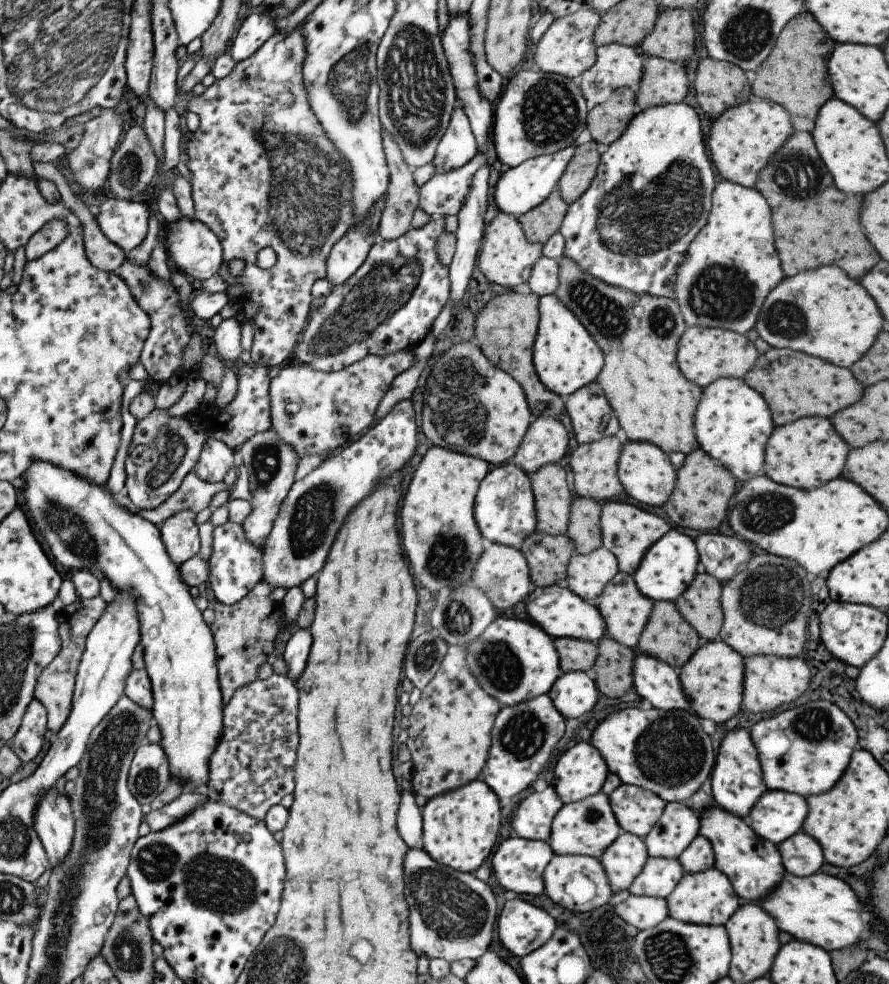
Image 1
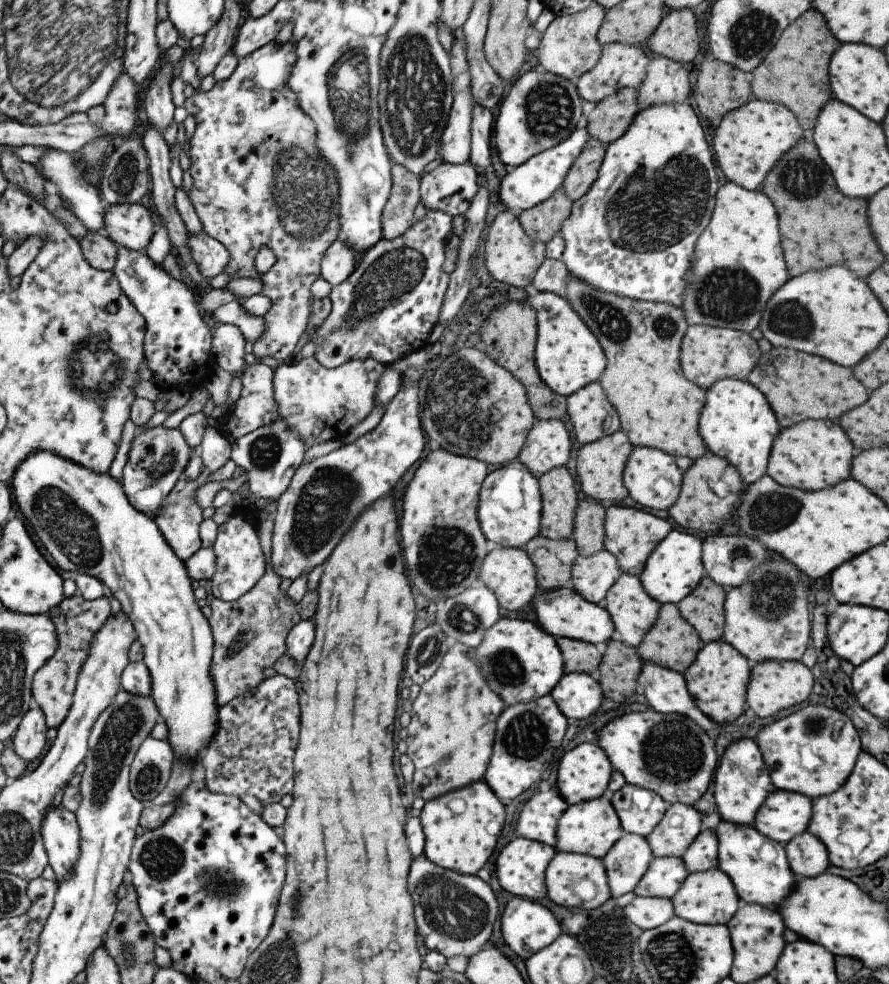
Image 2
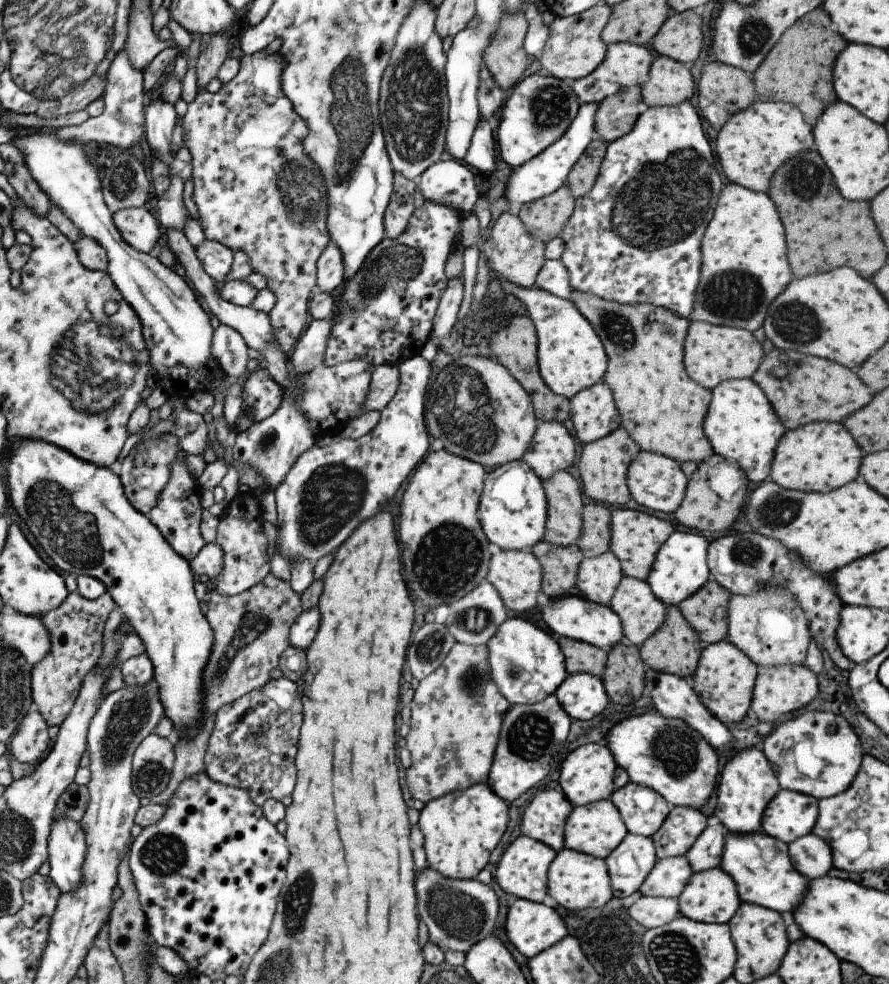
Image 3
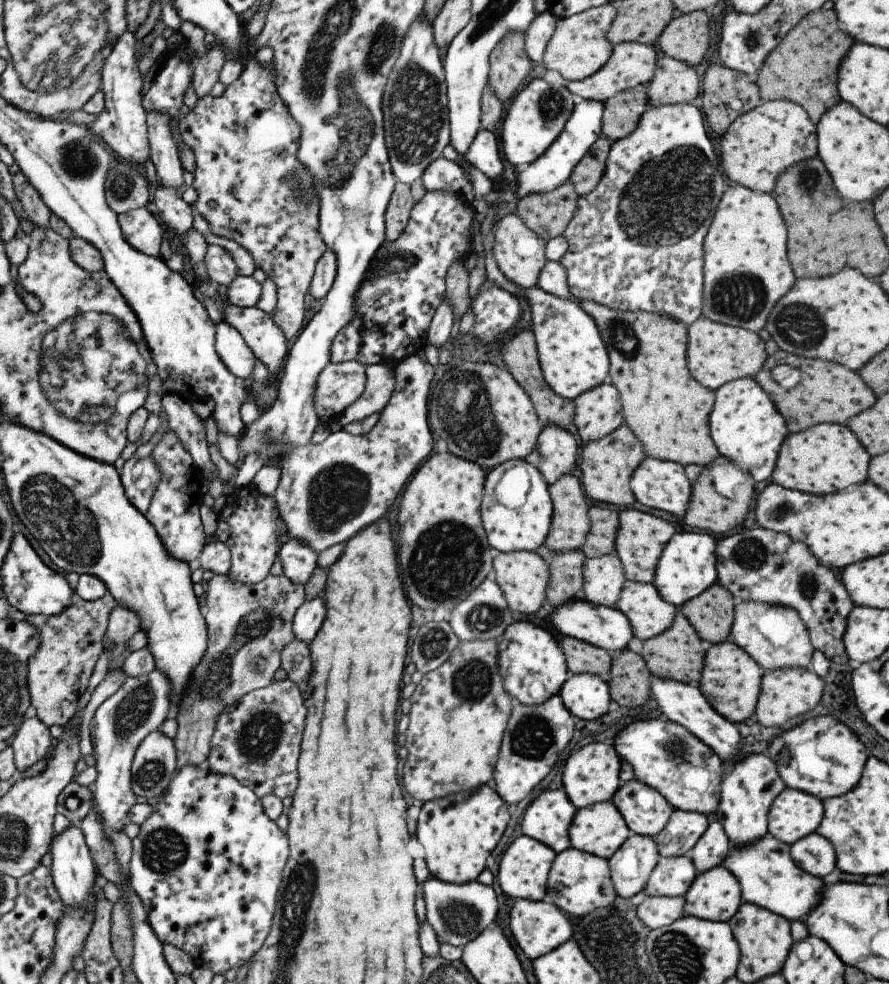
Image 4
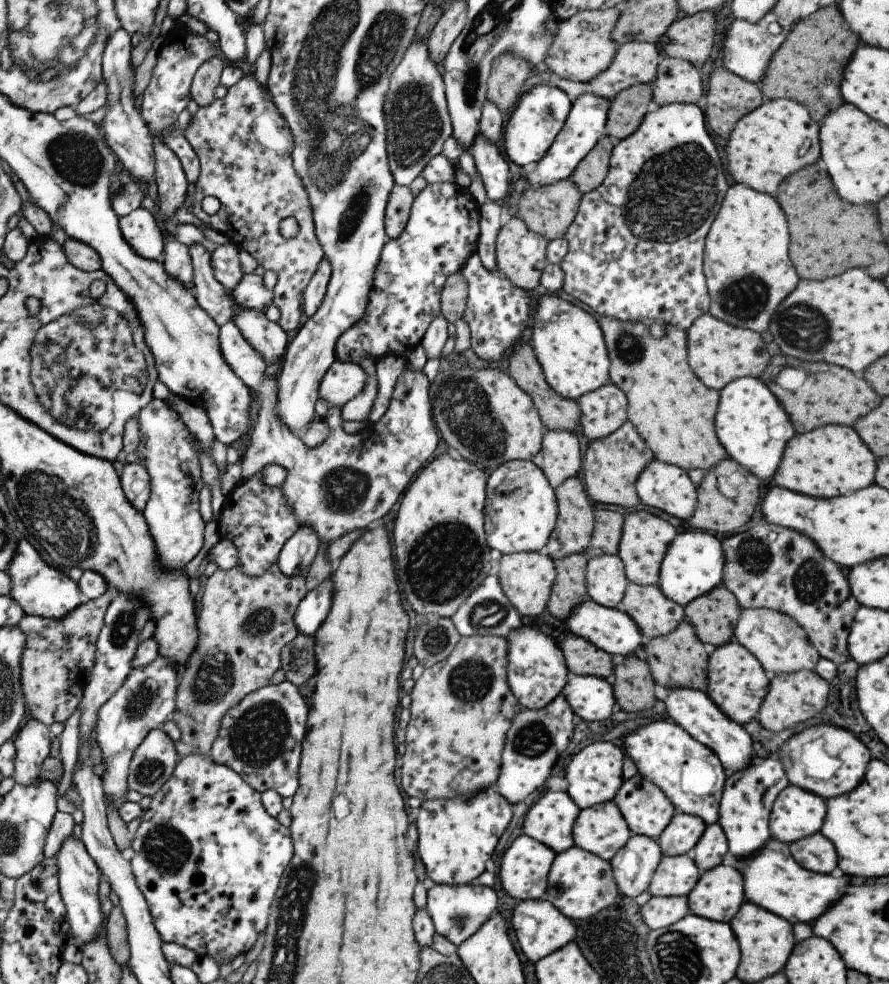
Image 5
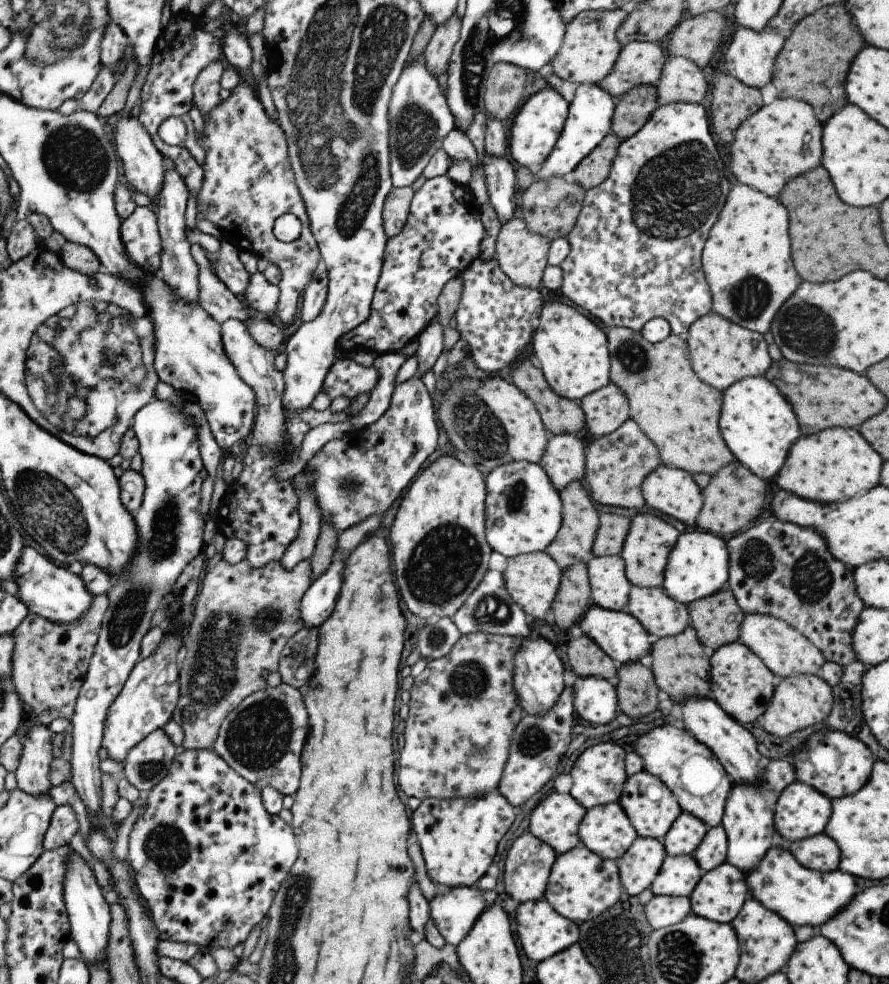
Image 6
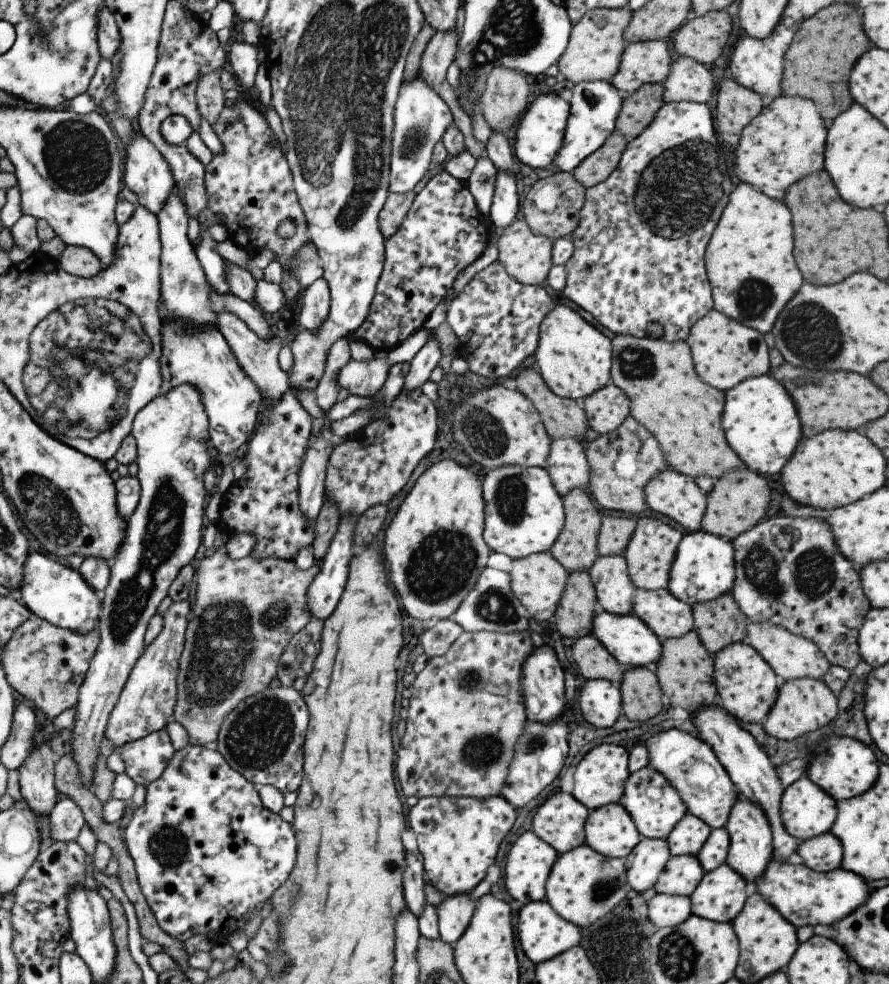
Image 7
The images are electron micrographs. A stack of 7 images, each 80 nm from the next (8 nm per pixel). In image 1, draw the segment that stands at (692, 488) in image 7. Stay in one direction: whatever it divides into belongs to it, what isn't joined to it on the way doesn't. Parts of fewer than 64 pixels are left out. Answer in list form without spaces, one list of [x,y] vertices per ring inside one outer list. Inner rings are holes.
[[[622,438],[616,475],[622,490],[639,504],[662,506],[674,488],[676,470],[669,463],[668,453],[647,441],[629,441]]]

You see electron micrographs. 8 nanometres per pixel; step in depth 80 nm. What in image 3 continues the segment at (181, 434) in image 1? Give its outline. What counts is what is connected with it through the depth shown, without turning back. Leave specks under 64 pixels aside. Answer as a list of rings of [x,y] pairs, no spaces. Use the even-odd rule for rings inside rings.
[[[267,368],[249,372],[244,381],[244,407],[253,412],[253,416],[243,409],[234,430],[236,434],[248,431],[256,422],[269,418],[282,405],[285,390],[270,375]],[[173,432],[151,437],[143,444],[133,446],[122,462],[120,476],[125,486],[126,495],[139,511],[148,516],[158,505],[162,492],[171,480],[174,462],[178,460],[178,455],[184,452],[181,440],[182,437]]]

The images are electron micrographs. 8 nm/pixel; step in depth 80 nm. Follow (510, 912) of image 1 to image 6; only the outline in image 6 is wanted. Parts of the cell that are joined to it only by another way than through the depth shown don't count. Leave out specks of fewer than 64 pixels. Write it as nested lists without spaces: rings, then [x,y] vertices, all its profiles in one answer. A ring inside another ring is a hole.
[[[546,900],[525,901],[515,909],[515,934],[523,954],[533,962],[541,962],[577,942],[577,926],[555,912]]]

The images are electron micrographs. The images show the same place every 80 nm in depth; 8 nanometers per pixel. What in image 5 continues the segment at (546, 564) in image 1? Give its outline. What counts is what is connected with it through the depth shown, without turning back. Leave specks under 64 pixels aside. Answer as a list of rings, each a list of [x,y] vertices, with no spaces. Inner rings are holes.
[[[577,553],[553,559],[552,562],[555,576],[550,586],[546,610],[559,622],[564,622],[571,609],[586,600],[584,570],[588,561],[583,553]]]

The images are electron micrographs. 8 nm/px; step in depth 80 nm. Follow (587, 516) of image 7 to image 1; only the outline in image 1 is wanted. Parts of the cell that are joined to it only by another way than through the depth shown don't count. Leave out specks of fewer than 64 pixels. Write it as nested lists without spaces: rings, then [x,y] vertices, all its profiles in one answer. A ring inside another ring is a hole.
[[[547,463],[527,476],[534,498],[536,530],[551,536],[566,534],[572,498],[563,469]]]

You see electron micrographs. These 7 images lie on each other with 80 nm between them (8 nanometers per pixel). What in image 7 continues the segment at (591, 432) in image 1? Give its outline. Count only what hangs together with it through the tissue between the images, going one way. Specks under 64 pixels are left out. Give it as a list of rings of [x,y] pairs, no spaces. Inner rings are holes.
[[[612,382],[586,396],[580,405],[588,428],[600,435],[615,430],[629,416],[629,399]]]

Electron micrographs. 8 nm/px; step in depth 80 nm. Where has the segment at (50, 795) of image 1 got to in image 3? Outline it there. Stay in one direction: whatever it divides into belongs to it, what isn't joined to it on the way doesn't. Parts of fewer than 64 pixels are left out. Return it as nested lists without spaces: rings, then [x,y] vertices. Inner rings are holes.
[[[63,814],[61,816],[63,817],[54,821],[50,832],[49,876],[63,893],[72,893],[85,881],[88,846],[82,824]]]

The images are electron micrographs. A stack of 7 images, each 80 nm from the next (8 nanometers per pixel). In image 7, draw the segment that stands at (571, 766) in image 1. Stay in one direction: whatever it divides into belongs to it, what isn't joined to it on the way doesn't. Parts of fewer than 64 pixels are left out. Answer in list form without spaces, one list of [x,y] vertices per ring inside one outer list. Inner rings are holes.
[[[601,743],[584,753],[583,757],[577,761],[572,775],[574,785],[571,796],[589,811],[618,803],[624,789],[624,782],[630,775],[627,768],[628,752],[620,745]]]

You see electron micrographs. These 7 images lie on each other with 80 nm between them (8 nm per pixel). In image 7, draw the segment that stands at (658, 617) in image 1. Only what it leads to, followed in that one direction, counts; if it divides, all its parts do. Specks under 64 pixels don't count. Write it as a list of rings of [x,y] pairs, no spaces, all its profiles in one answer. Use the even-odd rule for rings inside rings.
[[[693,628],[679,638],[662,640],[661,646],[662,652],[654,673],[662,694],[669,698],[670,706],[681,706],[691,716],[699,707],[718,704],[713,678],[713,659],[700,643],[696,630]]]

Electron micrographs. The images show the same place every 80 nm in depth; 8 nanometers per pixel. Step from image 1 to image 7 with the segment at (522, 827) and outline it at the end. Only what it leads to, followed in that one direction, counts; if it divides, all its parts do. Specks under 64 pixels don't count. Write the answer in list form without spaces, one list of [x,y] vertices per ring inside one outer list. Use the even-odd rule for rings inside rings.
[[[556,792],[535,810],[530,830],[560,855],[584,843],[583,825],[589,813],[571,793]]]

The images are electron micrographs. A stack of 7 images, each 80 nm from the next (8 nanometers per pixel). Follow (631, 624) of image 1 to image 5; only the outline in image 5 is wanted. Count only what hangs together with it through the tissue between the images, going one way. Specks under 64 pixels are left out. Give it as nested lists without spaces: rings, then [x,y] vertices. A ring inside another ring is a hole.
[[[628,582],[617,608],[635,621],[645,640],[667,634],[684,618],[683,607],[667,600],[657,585]]]

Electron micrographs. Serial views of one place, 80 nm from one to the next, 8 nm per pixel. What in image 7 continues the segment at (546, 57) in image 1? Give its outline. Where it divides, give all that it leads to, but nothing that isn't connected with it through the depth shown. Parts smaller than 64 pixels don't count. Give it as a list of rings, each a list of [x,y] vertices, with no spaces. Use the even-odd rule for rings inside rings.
[[[591,9],[571,25],[567,46],[559,56],[556,67],[559,77],[571,80],[573,84],[587,81],[606,82],[618,69],[625,44],[623,34],[630,22],[631,11],[620,9]]]

